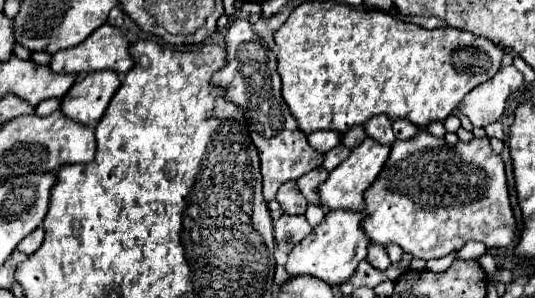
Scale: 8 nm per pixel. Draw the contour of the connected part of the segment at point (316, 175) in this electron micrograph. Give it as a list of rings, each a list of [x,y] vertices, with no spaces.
[[[323,167],[311,171],[311,173],[305,173],[303,177],[299,177],[297,185],[299,185],[299,191],[307,197],[309,203],[317,203],[319,205],[319,195],[317,195],[317,187],[327,179],[327,171]]]

